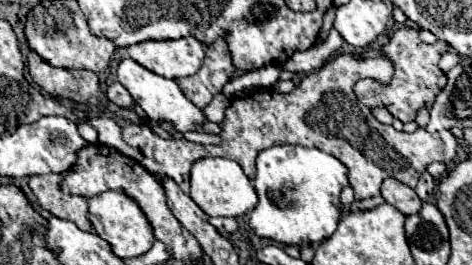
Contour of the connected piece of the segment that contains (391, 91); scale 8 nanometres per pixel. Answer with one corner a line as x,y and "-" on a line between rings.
412,27
396,29
390,35
390,41
382,47
382,55
388,57
388,61
392,61
392,65
394,65
392,81
388,81
388,85
384,85
384,83
380,83
376,79
362,79
362,81
358,81
354,85
356,97
370,109
386,107
392,113
392,117
400,119
402,123
414,121
416,113
422,107
432,109
432,101
436,101
438,93
446,85
446,75
438,67
440,55
446,49
448,49
448,45
444,41
436,41
434,45
428,45
428,43
420,41
418,29
412,29

